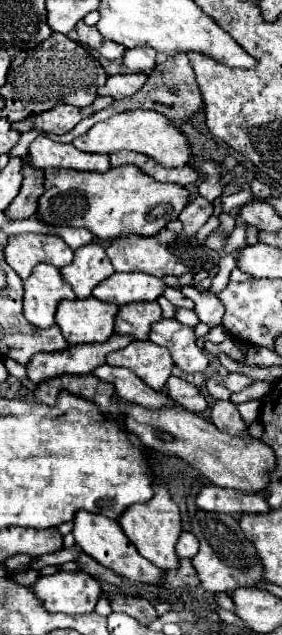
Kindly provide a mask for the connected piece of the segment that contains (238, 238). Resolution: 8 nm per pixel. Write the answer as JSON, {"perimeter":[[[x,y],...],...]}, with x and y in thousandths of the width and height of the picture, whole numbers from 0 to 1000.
{"perimeter":[[[844,351],[794,389],[865,389],[865,386],[872,386],[872,354]]]}

